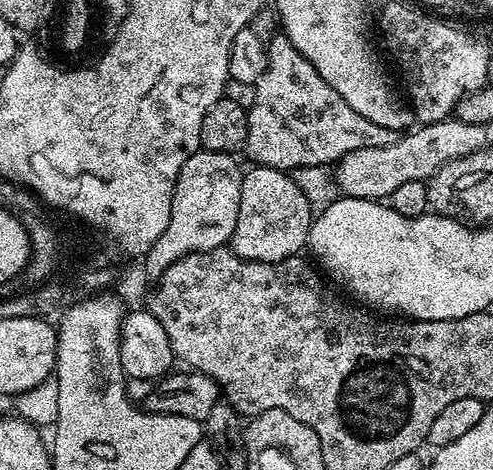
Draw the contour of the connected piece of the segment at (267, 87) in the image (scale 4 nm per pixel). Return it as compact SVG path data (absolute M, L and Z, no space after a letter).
M285 35L270 38L267 46L267 69L261 79L255 84L257 99L253 107L247 110L247 143L245 153L252 157L256 166L268 165L270 169L288 171L306 165L334 166L347 153L352 153L363 147L385 147L397 139L396 130L383 127L365 119L365 115L357 115L321 75L313 67L305 55L293 47L293 43Z

